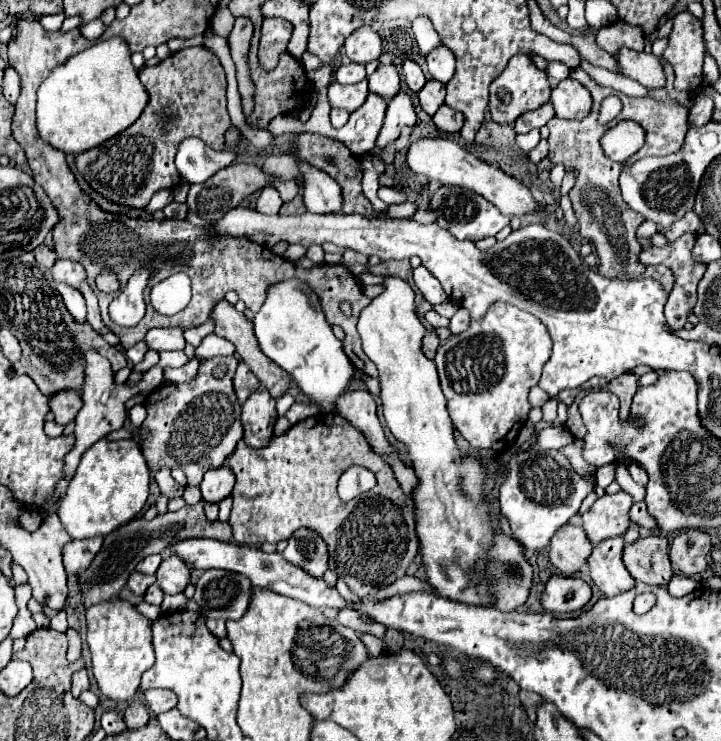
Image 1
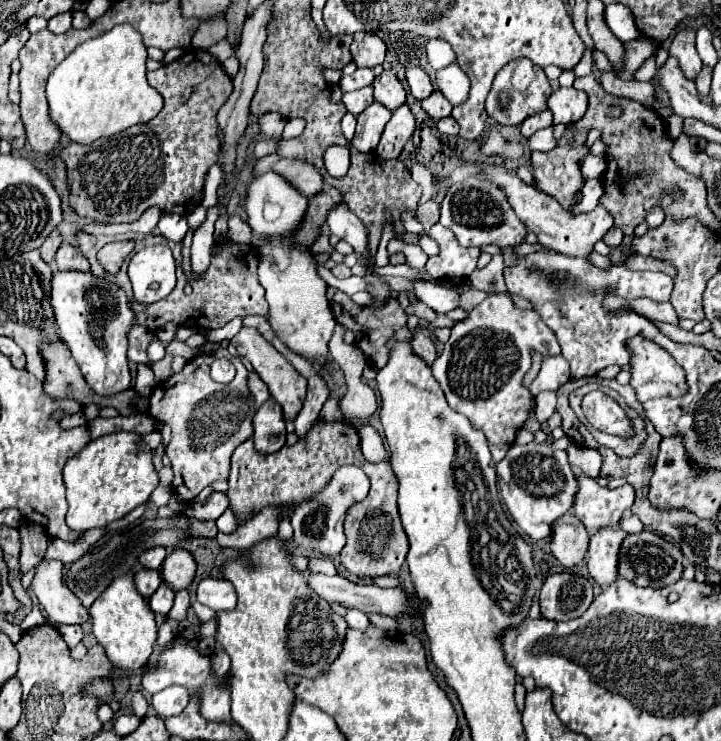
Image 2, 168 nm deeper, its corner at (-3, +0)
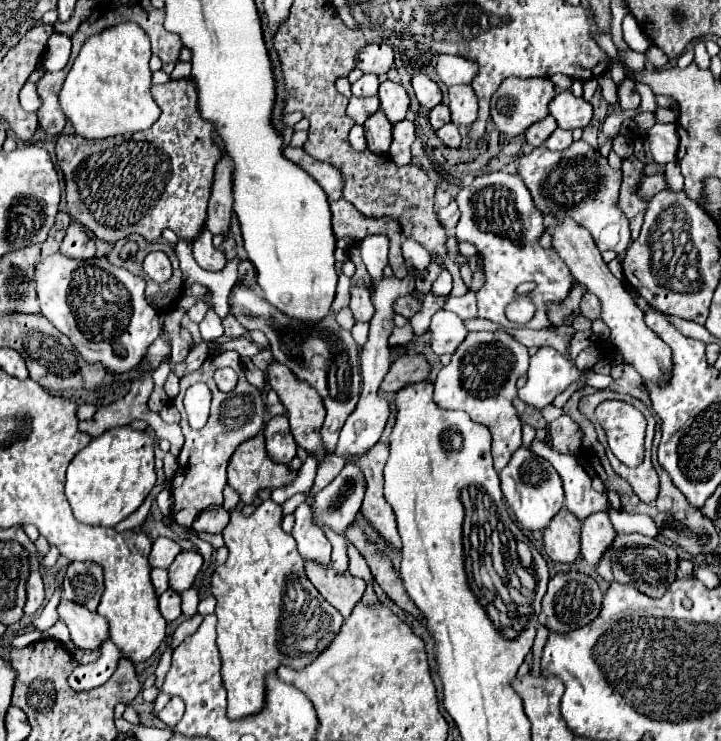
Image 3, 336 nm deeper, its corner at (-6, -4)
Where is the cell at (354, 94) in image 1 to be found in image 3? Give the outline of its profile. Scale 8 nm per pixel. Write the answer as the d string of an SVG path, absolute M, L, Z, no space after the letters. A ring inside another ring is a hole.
M370 96L370 98L350 98L348 104L348 116L356 120L356 124L364 124L368 116L372 116L376 110L380 108L380 100L378 96Z

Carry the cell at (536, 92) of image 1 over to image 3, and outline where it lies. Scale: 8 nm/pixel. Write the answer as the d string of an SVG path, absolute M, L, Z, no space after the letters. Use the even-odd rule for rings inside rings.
M506 78L500 88L494 92L492 102L490 102L490 116L494 126L510 136L522 134L526 128L530 128L534 122L542 120L548 116L548 104L556 96L554 84L548 78Z

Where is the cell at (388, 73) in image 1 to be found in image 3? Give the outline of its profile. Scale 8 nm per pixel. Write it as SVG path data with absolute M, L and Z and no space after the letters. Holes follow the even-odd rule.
M390 80L382 82L380 90L378 90L378 98L380 98L380 110L386 114L386 118L392 124L404 120L404 116L408 112L410 98L400 84L390 82Z

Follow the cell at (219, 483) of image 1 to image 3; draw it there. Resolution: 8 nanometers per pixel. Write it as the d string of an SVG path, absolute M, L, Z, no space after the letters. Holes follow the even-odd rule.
M218 506L218 508L212 508L212 510L206 510L198 516L198 520L194 520L192 528L196 532L210 532L210 534L220 534L228 524L228 512Z

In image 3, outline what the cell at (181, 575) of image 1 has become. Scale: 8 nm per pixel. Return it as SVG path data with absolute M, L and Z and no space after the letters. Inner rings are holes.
M182 550L182 552L176 556L174 564L168 568L170 586L172 586L176 592L188 590L188 588L194 584L196 576L198 576L198 572L200 572L200 568L202 568L202 562L204 562L204 560L202 560L202 556L200 556L198 550Z

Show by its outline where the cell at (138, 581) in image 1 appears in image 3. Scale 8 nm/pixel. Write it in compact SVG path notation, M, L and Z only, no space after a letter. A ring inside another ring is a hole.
M152 570L152 584L154 584L154 588L156 588L156 594L160 596L162 592L166 592L168 588L170 588L170 584L168 584L168 572L166 570Z

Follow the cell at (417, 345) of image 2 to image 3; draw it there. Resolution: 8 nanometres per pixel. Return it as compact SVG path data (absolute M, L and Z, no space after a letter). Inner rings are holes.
M406 354L400 356L392 362L388 374L382 380L382 390L388 394L394 394L402 388L406 388L406 384L416 384L426 380L430 374L430 366L424 360L424 356L420 354Z

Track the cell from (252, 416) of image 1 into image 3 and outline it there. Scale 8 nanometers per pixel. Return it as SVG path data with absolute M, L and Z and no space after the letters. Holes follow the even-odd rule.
M286 416L272 418L264 428L264 436L266 436L266 450L270 458L280 464L290 464L292 458L296 456L298 446L290 434L288 418Z

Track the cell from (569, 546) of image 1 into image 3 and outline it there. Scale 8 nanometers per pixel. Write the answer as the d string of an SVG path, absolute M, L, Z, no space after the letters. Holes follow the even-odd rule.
M562 508L550 524L542 530L542 540L544 540L544 550L550 560L570 564L580 556L578 548L578 532L580 532L580 522L578 518Z

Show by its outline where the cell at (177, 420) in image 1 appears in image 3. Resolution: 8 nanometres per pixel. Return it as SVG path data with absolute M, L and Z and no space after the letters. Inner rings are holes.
M224 350L218 356L210 356L200 370L184 376L180 380L180 394L174 400L176 408L182 414L182 432L184 432L184 448L178 456L178 472L172 480L172 496L174 496L174 510L172 510L172 520L182 524L182 526L192 526L194 518L198 514L202 514L208 506L222 506L224 496L222 490L226 486L226 468L228 468L228 460L232 456L232 452L242 444L242 440L248 440L252 436L256 436L262 428L264 428L264 402L262 402L262 394L258 392L258 388L254 388L246 376L244 376L244 364L242 358L236 352ZM216 358L218 358L218 368L230 366L234 372L238 372L238 386L232 392L220 392L212 380L212 374L216 370ZM196 382L204 382L208 384L208 388L212 390L212 410L210 410L210 418L208 424L202 430L192 430L188 426L186 420L186 412L182 406L182 396L184 392L196 384Z

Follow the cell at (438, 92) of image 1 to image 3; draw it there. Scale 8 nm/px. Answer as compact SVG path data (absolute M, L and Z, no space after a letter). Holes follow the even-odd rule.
M438 104L438 106L434 106L434 108L430 110L428 118L430 118L430 126L432 126L434 130L438 130L438 128L442 128L444 124L450 122L450 110L448 110L446 104Z

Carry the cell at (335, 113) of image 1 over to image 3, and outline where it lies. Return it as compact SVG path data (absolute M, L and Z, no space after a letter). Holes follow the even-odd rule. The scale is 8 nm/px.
M354 126L352 132L350 132L350 144L356 148L356 150L366 150L366 138L364 138L364 128L362 126Z

